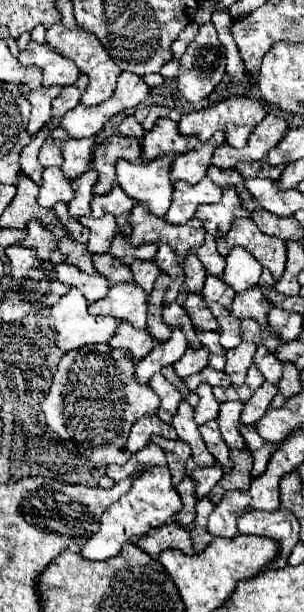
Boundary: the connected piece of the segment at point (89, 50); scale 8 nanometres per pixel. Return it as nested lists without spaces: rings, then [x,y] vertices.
[[[54,24],[46,30],[46,44],[54,52],[60,52],[64,58],[72,60],[78,66],[78,70],[88,76],[88,88],[84,90],[82,100],[80,100],[84,106],[96,106],[112,96],[112,92],[116,88],[116,80],[122,70],[110,60],[110,56],[106,54],[106,50],[102,48],[102,44],[96,36],[92,36],[90,32],[84,32],[80,26],[76,26],[74,30],[68,30],[64,24]]]

